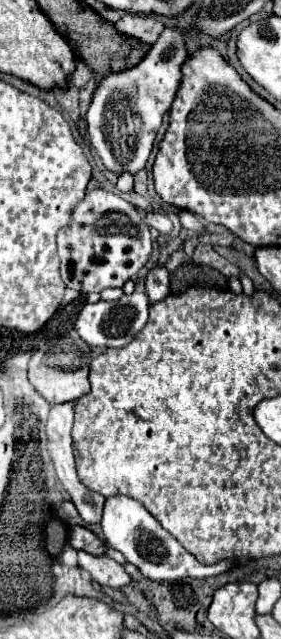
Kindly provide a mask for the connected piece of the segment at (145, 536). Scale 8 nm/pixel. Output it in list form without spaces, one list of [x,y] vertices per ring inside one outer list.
[[[114,495],[106,499],[100,525],[104,531],[106,543],[116,551],[120,551],[148,579],[156,579],[156,581],[184,579],[184,577],[206,579],[206,577],[226,573],[238,563],[236,559],[222,559],[214,565],[198,563],[190,553],[186,553],[186,549],[182,549],[182,545],[166,529],[162,529],[162,525],[146,511],[146,507],[142,507],[136,499],[130,499],[126,495]]]

